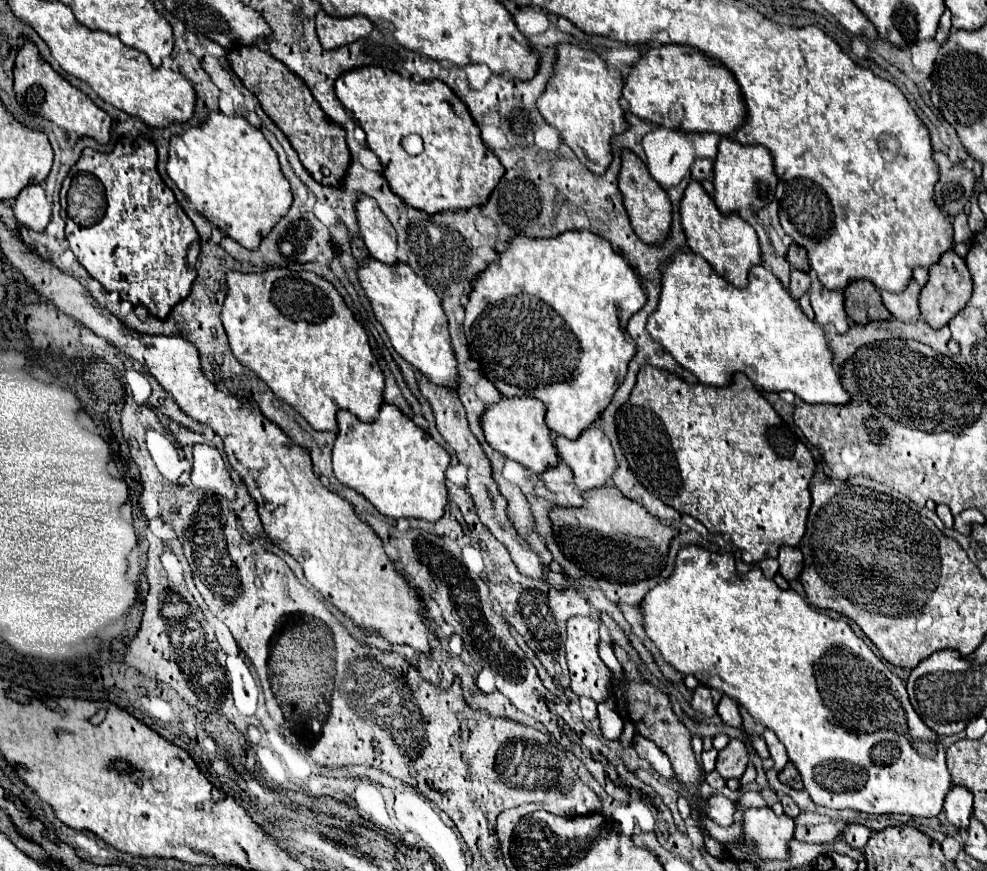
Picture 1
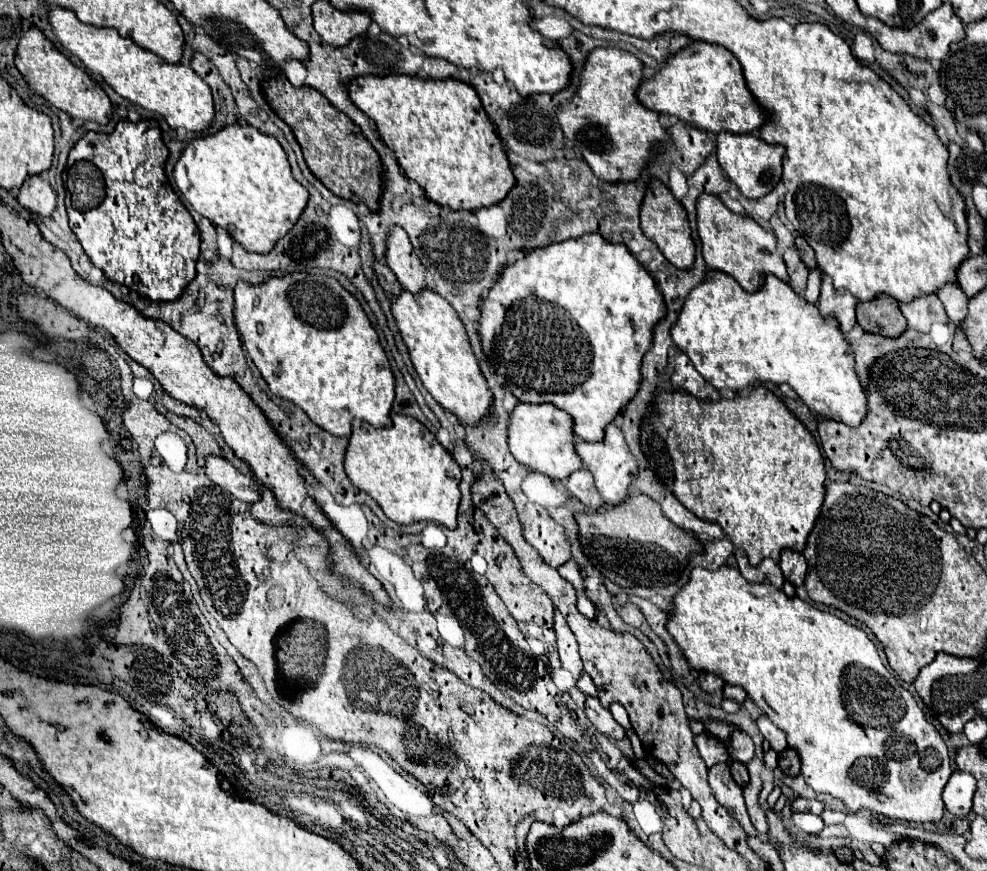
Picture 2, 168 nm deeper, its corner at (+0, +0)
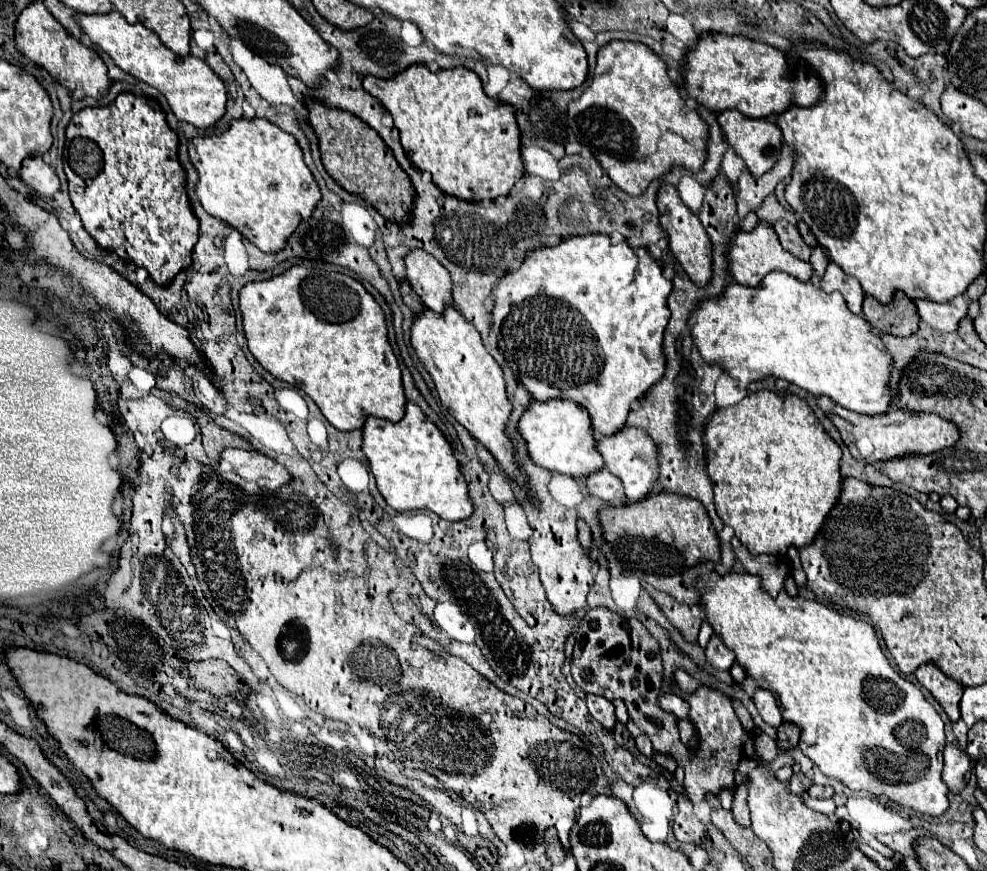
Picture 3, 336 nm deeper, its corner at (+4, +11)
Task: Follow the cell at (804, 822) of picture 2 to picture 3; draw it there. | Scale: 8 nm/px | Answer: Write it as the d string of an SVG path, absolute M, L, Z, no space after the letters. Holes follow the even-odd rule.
M804 795L804 801L806 801L806 805L808 805L810 809L820 811L820 813L826 813L826 815L832 815L834 809L836 809L836 805L834 805L832 799L814 799L814 797Z

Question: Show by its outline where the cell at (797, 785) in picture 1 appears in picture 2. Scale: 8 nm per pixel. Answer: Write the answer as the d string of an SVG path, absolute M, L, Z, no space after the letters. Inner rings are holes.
M788 748L786 752L782 752L780 754L780 766L778 768L782 770L782 774L796 778L800 774L800 758L798 758L796 750Z

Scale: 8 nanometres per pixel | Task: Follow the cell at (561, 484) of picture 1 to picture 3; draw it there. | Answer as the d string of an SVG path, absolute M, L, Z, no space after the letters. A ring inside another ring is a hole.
M600 469L600 473L592 473L586 477L586 485L588 485L588 491L590 495L602 499L602 501L608 501L608 503L622 503L624 501L624 487L622 487L622 481L608 473L608 469Z

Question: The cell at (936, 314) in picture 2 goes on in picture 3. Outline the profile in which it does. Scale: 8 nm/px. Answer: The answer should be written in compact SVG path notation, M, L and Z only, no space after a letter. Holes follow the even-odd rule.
M964 295L954 297L948 303L934 303L934 301L916 301L920 319L924 323L928 323L932 329L938 331L956 331L960 319L966 317L968 313L968 301L964 299Z

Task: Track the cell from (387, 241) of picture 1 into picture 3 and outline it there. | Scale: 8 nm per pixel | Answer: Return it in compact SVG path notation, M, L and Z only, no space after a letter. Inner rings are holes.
M412 249L406 257L406 275L428 309L444 313L444 309L452 305L452 277L428 253Z

